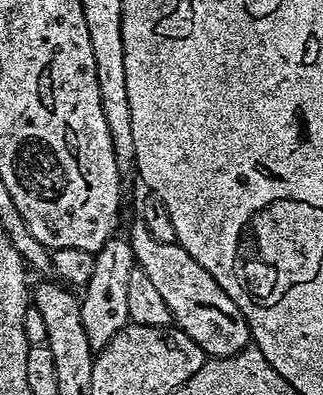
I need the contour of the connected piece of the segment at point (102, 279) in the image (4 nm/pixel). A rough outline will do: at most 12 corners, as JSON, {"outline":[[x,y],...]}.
{"outline":[[113,236],[82,287],[82,328],[99,352],[129,325],[132,244]]}

